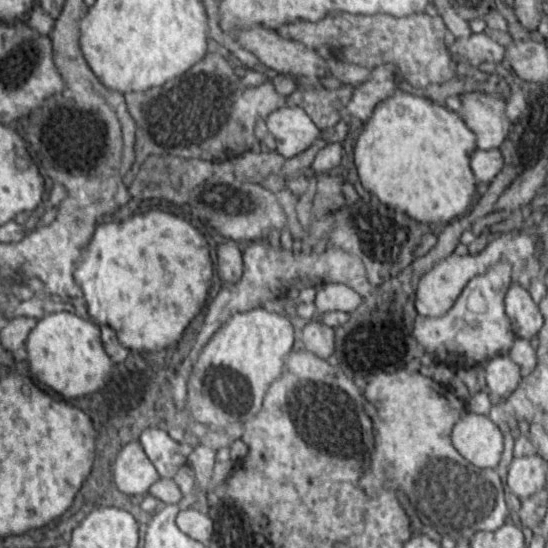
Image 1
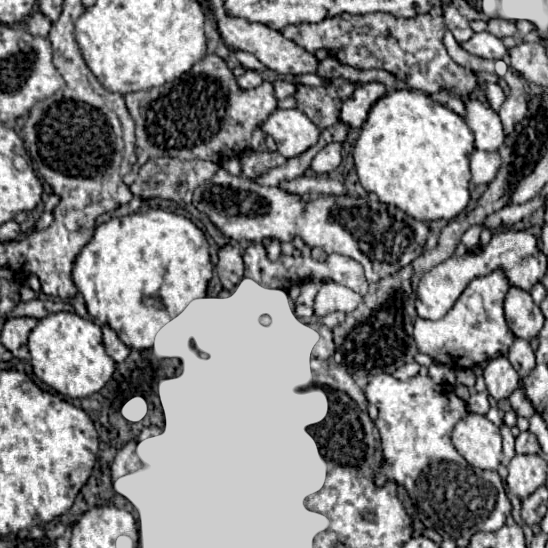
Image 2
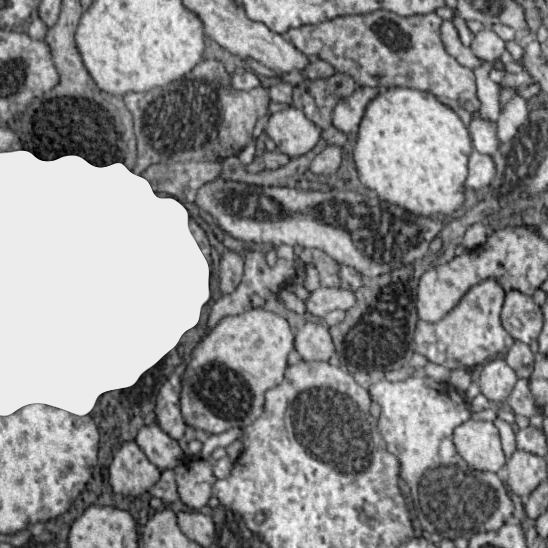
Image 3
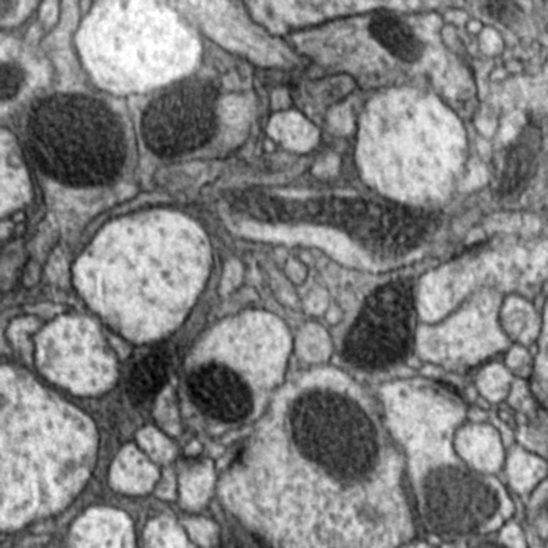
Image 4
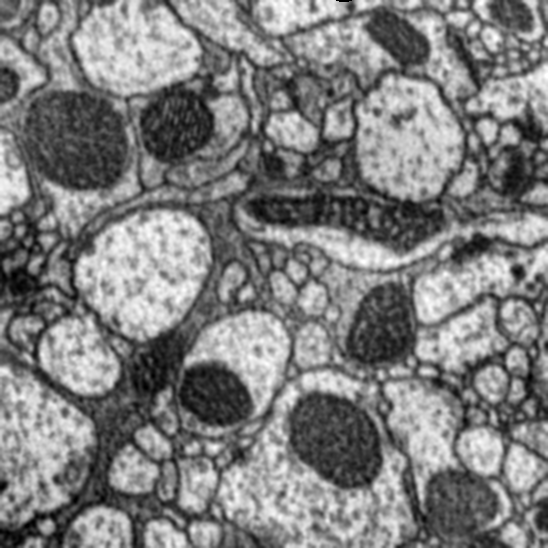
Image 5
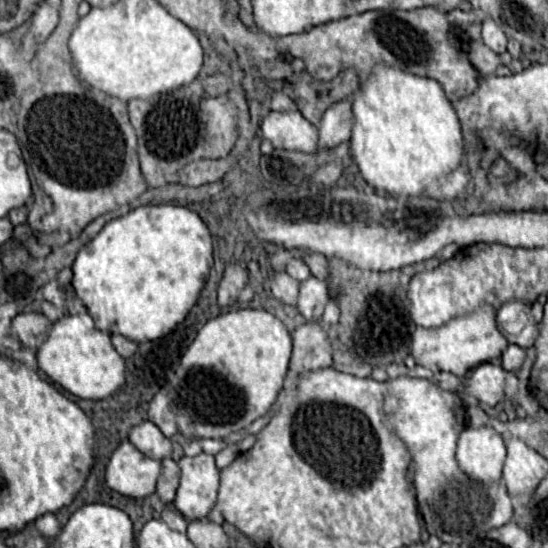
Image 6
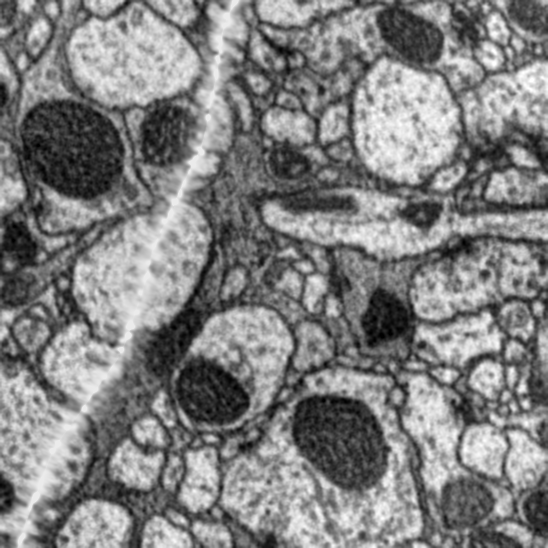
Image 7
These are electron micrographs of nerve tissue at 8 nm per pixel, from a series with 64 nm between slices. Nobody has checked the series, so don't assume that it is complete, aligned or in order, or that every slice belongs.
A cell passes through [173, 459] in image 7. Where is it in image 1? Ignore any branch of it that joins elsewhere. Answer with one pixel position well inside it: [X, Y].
[164, 490]

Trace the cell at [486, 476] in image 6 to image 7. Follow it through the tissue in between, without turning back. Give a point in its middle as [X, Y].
[484, 447]

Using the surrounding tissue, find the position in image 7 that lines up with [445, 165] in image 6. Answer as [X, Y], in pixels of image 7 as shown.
[448, 159]

